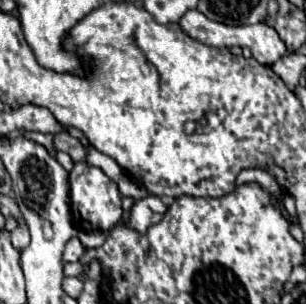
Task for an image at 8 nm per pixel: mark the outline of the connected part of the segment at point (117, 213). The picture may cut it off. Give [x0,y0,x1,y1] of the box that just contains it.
[69,162,121,232]

